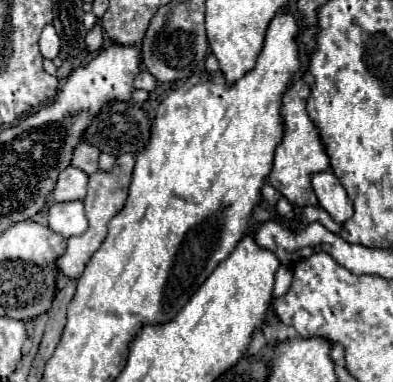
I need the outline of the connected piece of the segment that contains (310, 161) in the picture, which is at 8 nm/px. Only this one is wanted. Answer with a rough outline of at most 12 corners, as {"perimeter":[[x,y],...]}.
{"perimeter":[[303,79],[281,103],[283,139],[267,181],[291,205],[317,205],[311,173],[329,157],[305,109]]}

